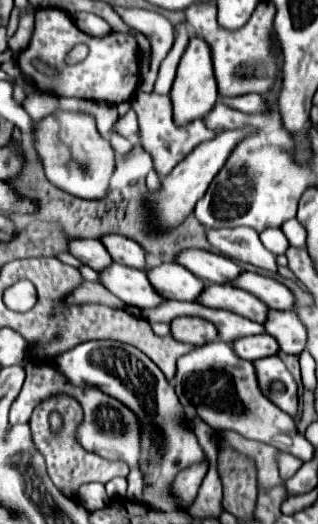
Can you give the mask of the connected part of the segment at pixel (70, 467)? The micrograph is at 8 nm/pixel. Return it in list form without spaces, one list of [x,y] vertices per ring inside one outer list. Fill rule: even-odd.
[[[67,394],[52,396],[52,398],[46,398],[42,400],[30,418],[30,428],[32,428],[32,440],[34,440],[34,446],[38,448],[38,452],[42,452],[44,460],[46,460],[46,470],[48,470],[48,476],[50,480],[54,482],[54,486],[66,496],[66,498],[74,498],[78,500],[78,488],[84,486],[84,484],[90,484],[90,482],[100,482],[100,484],[106,484],[108,480],[116,478],[116,476],[122,476],[126,478],[128,476],[128,466],[124,462],[110,462],[110,460],[104,460],[100,458],[98,454],[90,454],[86,452],[78,442],[72,440],[72,426],[78,424],[78,418],[82,416],[82,410],[80,410],[80,404],[72,396]],[[52,412],[58,412],[64,420],[64,426],[58,430],[58,432],[52,432],[50,430],[50,414]]]

